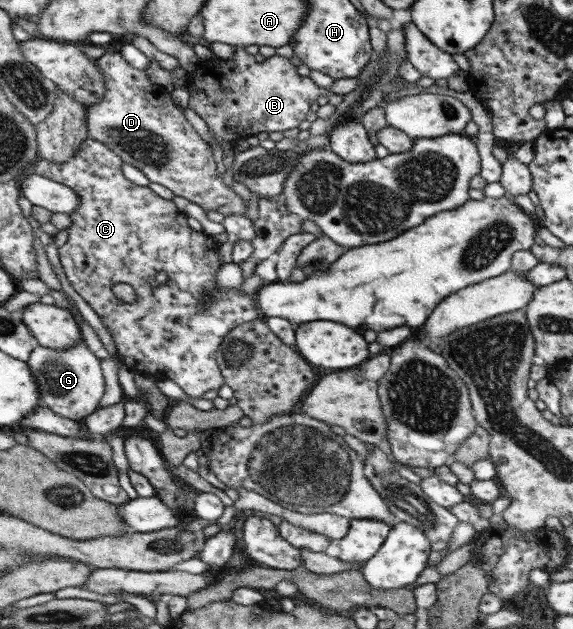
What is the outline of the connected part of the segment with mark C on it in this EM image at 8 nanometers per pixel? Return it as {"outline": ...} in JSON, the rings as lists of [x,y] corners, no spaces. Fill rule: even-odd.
{"outline":[[[85,138],[82,143],[78,145],[78,150],[75,150],[74,154],[67,161],[50,162],[44,159],[37,159],[35,163],[29,167],[28,172],[35,172],[37,175],[55,180],[57,183],[62,183],[65,187],[70,187],[78,195],[78,206],[69,214],[71,222],[65,228],[67,232],[66,241],[57,248],[59,263],[61,264],[61,268],[63,268],[63,275],[67,278],[69,285],[99,316],[99,320],[101,320],[103,327],[107,330],[107,333],[111,336],[115,344],[115,354],[123,363],[128,365],[129,370],[135,373],[146,372],[156,377],[171,379],[171,381],[174,381],[181,390],[183,390],[183,393],[187,395],[189,399],[200,399],[201,395],[205,392],[209,390],[217,391],[224,383],[224,379],[215,361],[216,351],[223,337],[227,335],[231,329],[243,323],[261,318],[255,301],[256,293],[245,295],[243,292],[240,293],[240,287],[235,289],[218,289],[215,284],[215,273],[222,265],[222,261],[216,253],[217,243],[203,232],[193,231],[186,222],[186,216],[175,207],[172,200],[163,199],[157,196],[147,186],[142,187],[135,185],[127,180],[121,174],[121,168],[119,168],[121,167],[121,163],[122,161],[119,157],[106,145],[93,139]],[[118,283],[124,283],[132,287],[136,296],[133,303],[123,303],[123,301],[119,301],[117,297],[114,297],[111,292],[111,287]]]}

